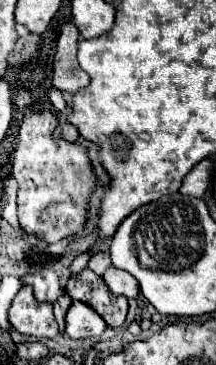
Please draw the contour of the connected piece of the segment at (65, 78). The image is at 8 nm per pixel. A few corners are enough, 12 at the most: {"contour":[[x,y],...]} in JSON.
{"contour":[[61,27],[57,41],[53,85],[77,93],[89,85],[79,69],[79,29]]}

